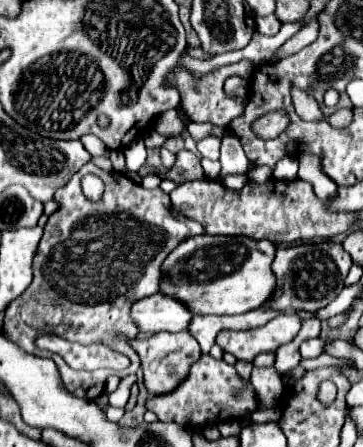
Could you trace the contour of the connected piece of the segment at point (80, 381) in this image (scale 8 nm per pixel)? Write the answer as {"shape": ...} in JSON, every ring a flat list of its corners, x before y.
{"shape":[[65,362,57,364,59,372,61,372,61,380,65,384,65,388,79,396,79,398,87,398,87,400,95,400,97,396,103,394,105,390,105,380,109,376,109,370,95,370,95,372,79,372,79,370,71,370]]}

